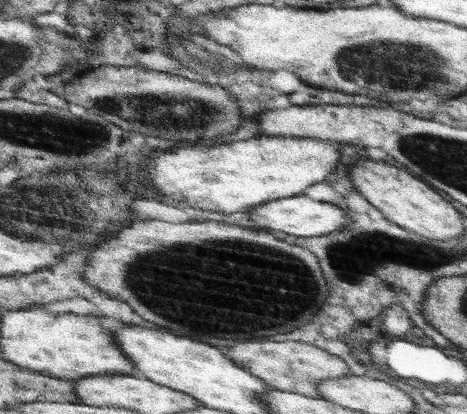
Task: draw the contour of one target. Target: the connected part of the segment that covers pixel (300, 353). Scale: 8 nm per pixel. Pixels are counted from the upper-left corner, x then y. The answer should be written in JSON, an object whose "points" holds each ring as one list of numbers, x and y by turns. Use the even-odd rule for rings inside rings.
{"points":[[248,341,238,347,232,347,228,351,228,356,232,362,238,363,238,366,262,378,268,385,272,385,276,390,287,392,298,392,302,395,321,398,318,392,318,385,326,379,336,379,350,375,348,365,332,350,324,350,314,344,298,341]]}

